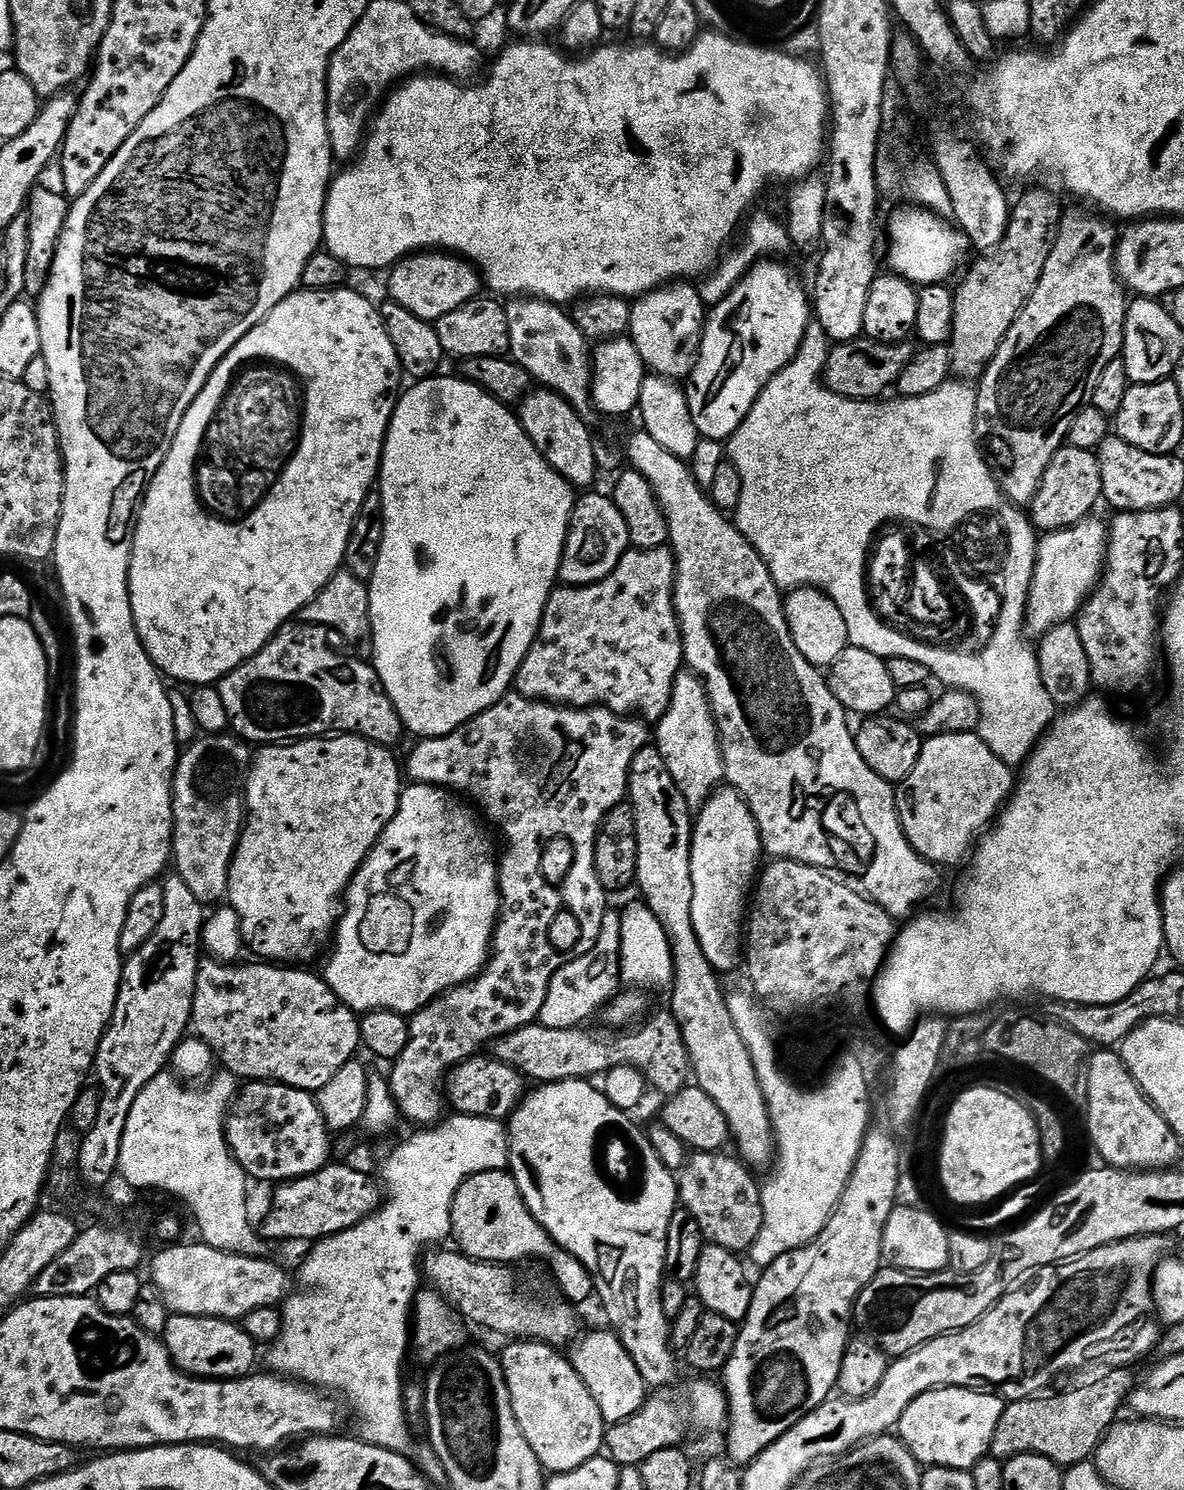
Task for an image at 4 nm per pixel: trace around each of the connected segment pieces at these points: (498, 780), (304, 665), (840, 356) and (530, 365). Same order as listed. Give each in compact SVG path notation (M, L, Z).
M509 694L490 706L490 710L478 714L470 723L463 724L457 732L448 736L421 739L417 743L420 745L409 754L408 764L406 760L406 776L409 781L434 784L457 794L468 792L467 799L489 821L492 819L504 831L507 839L506 852L504 854L503 851L498 864L500 917L493 932L491 956L483 972L467 984L451 988L443 996L431 1000L411 1017L406 1050L402 1050L400 1057L391 1065L392 1072L387 1073L392 1099L400 1107L401 1117L416 1124L412 1126L435 1126L440 1123L445 1115L444 1108L446 1109L446 1096L441 1084L453 1068L477 1055L483 1049L480 1047L484 1043L485 1047L496 1037L504 1036L507 1032L518 1030L539 1019L550 978L566 962L565 957L555 950L548 938L553 911L547 910L548 904L544 900L538 904L540 855L537 849L544 838L562 834L570 836L570 841L575 845L571 872L560 890L567 898L565 907L576 916L582 930L581 941L576 944L573 957L581 957L594 948L594 942L601 934L602 921L610 910L610 896L594 870L593 846L596 845L597 832L605 814L614 805L625 803L628 771L634 762L634 754L638 754L638 750L649 743L648 728L645 721L619 716L609 708L570 708L542 700L531 700L519 694Z
M289 622L254 658L219 681L231 731L252 746L324 738L329 734L361 736L393 746L406 729L367 659L343 656L328 645L330 633L316 624Z
M867 338L851 340L845 344L832 344L828 349L824 367L824 385L834 394L851 400L880 400L884 392L895 389L902 370L912 360L914 348L911 343L883 344Z
M512 298L507 301L506 307L510 321L511 359L525 368L537 385L550 388L562 398L566 398L566 402L570 402L570 406L574 406L581 416L591 417L594 412L594 405L590 399L593 366L588 337L582 334L582 330L572 320L571 315L559 304L535 298Z

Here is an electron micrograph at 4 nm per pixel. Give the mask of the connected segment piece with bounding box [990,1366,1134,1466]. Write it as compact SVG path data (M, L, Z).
M1127 1367L1113 1369L1093 1384L1060 1392L1057 1396L1044 1394L1039 1398L1011 1401L998 1422L998 1430L994 1430L990 1456L1006 1461L1018 1454L1042 1454L1042 1458L1050 1458L1061 1466L1091 1461L1108 1429L1117 1423L1116 1415L1120 1407L1125 1407L1134 1387L1134 1376L1128 1373Z

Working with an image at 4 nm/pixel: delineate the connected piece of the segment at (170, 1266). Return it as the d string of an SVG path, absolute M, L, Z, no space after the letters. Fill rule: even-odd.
M181 1242L161 1247L160 1253L152 1260L151 1283L156 1285L158 1294L162 1294L162 1302L174 1316L218 1316L222 1320L243 1321L250 1310L259 1308L275 1308L283 1305L290 1295L288 1276L272 1261L272 1258L258 1256L239 1256L233 1252L223 1252L212 1248L209 1244Z

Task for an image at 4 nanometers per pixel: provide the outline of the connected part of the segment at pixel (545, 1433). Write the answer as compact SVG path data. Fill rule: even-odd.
M517 1340L509 1345L504 1356L502 1355L502 1363L506 1386L510 1390L514 1406L514 1418L518 1418L518 1426L526 1442L530 1442L530 1450L534 1450L545 1473L578 1470L578 1466L601 1455L606 1435L602 1410L598 1410L598 1402L590 1398L590 1390L586 1390L582 1378L574 1370L571 1359L563 1351L553 1348L551 1344L542 1344L538 1340Z

